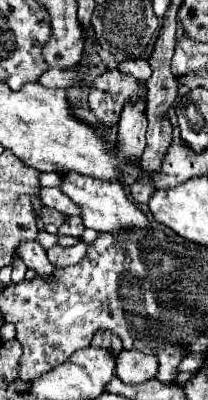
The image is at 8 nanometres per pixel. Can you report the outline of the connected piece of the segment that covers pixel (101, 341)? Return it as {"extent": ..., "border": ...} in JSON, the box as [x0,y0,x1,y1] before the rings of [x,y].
{"extent":[92,330,122,354],"border":[[[100,330],[94,338],[92,338],[92,346],[94,348],[98,348],[98,346],[104,346],[104,348],[114,348],[116,350],[116,354],[122,350],[122,342],[120,342],[120,338],[116,336],[116,334],[110,334],[110,332],[104,332],[104,330]]]}

